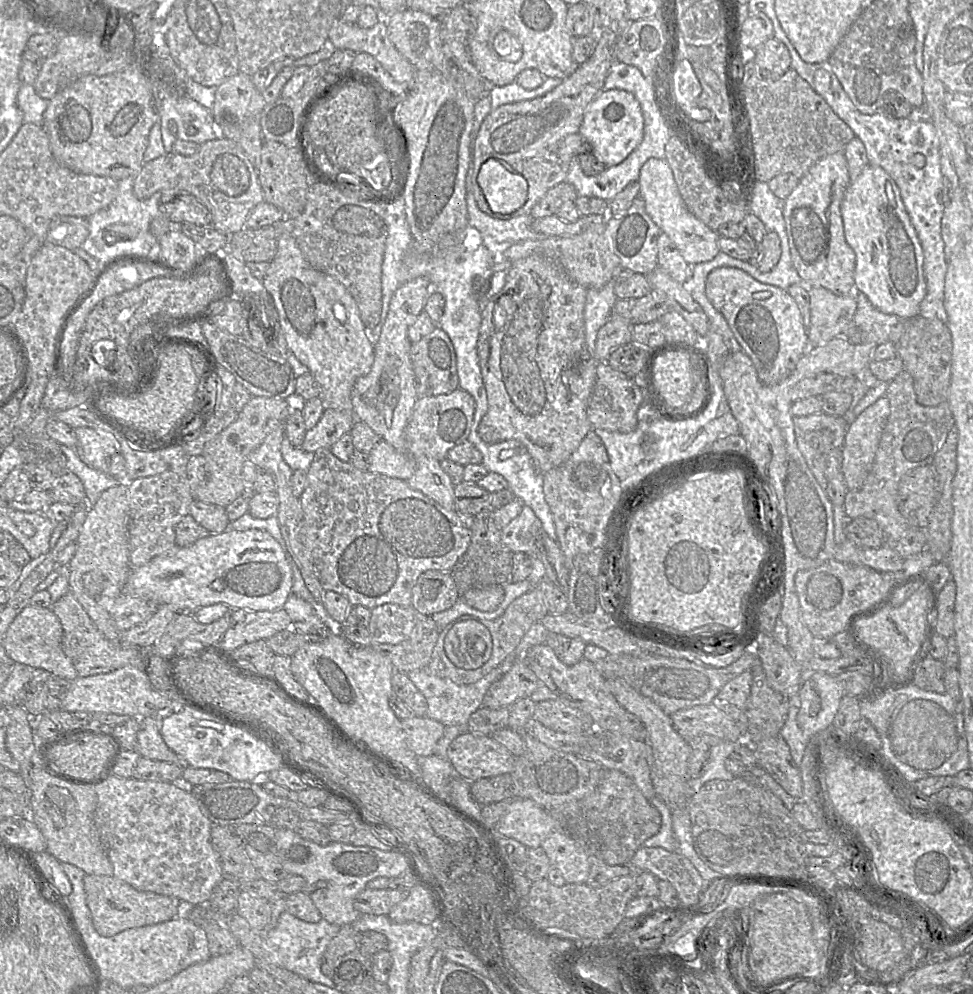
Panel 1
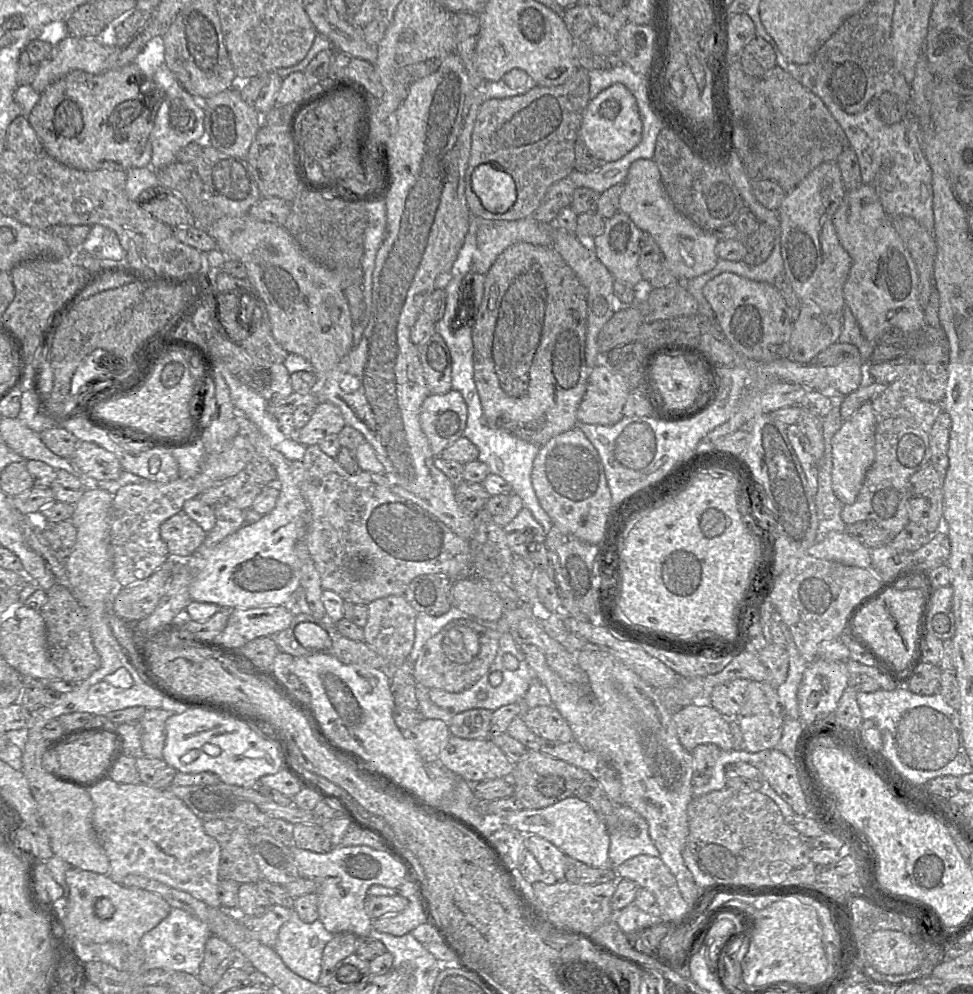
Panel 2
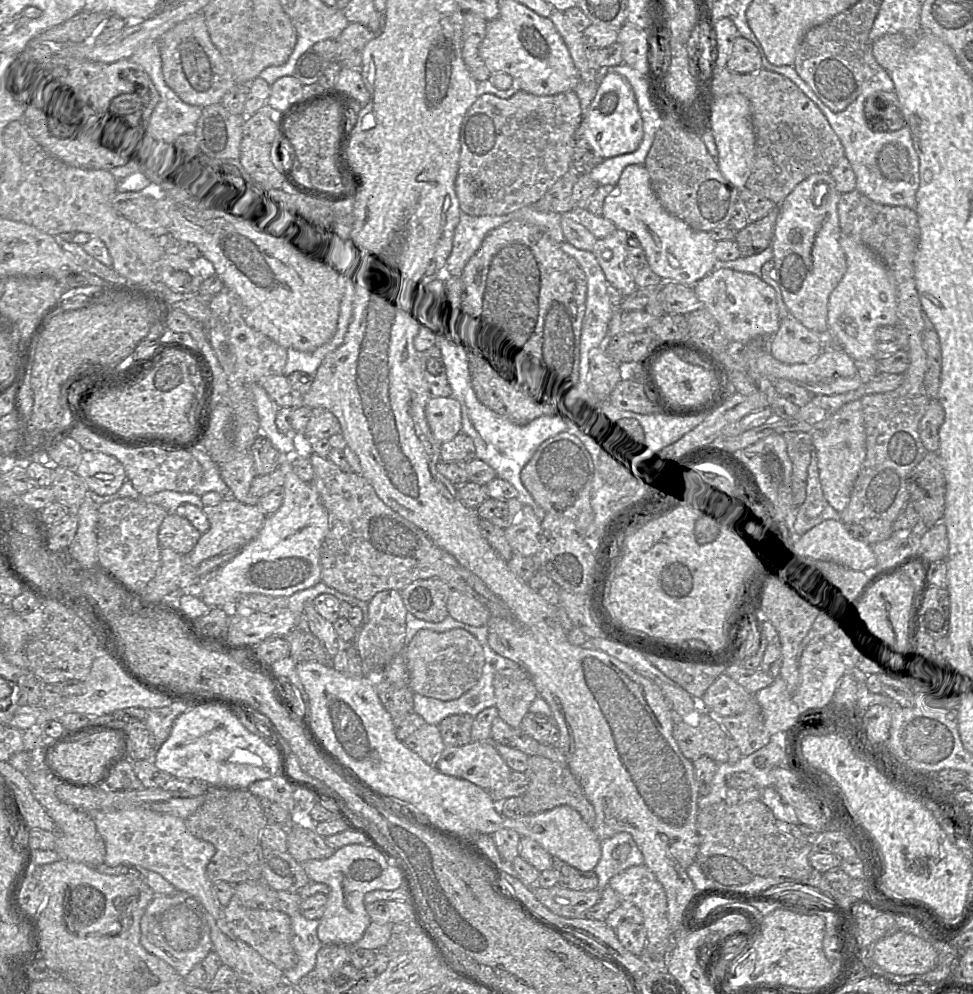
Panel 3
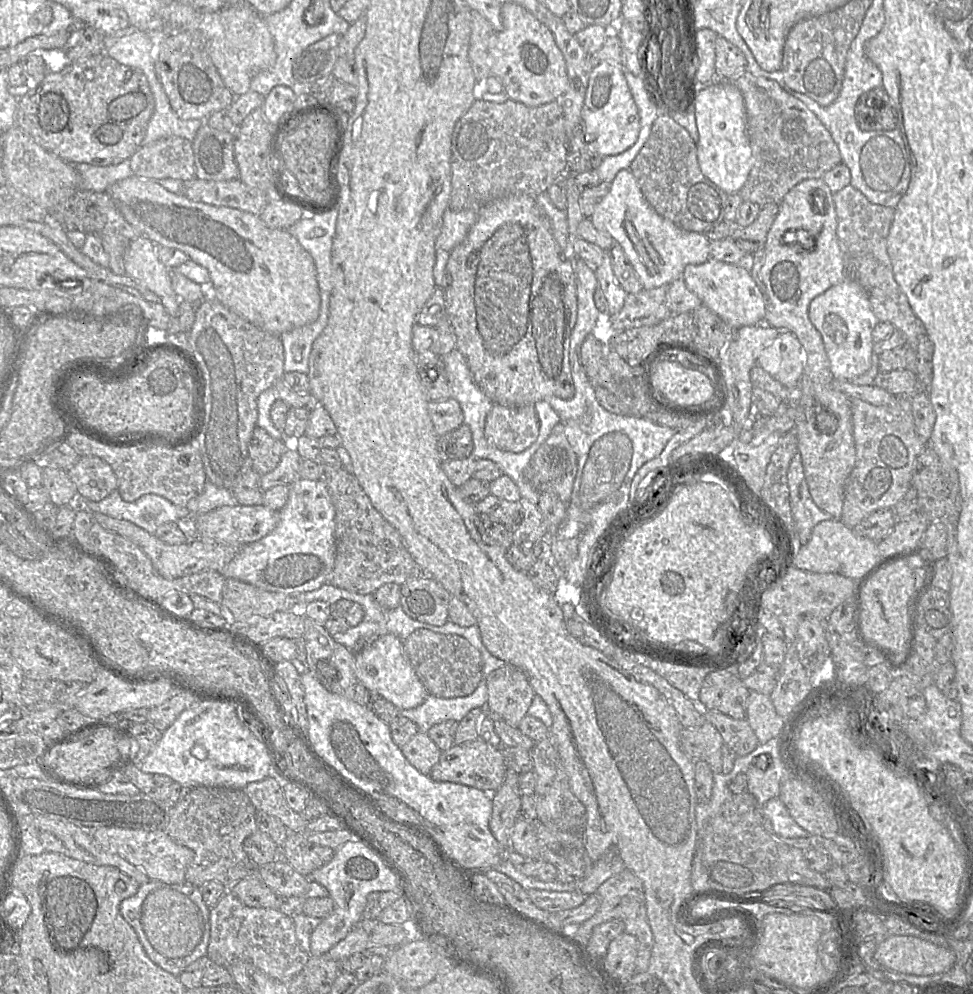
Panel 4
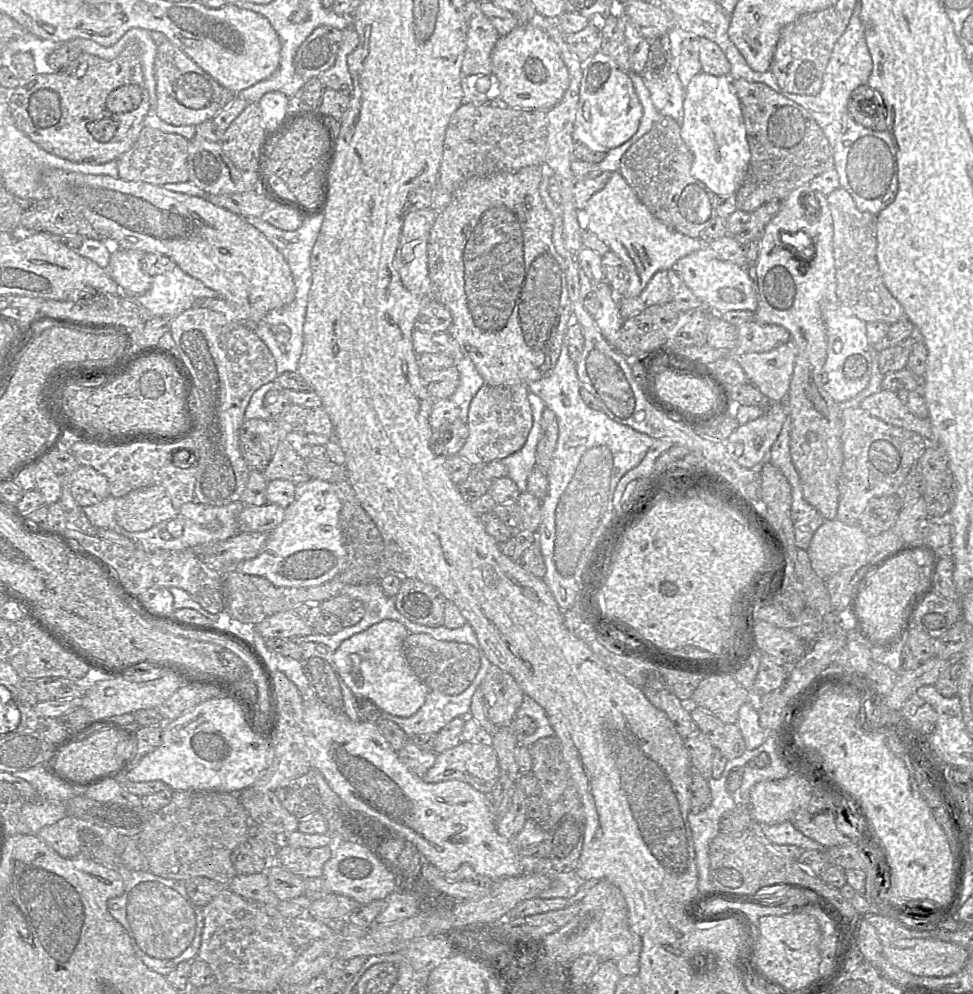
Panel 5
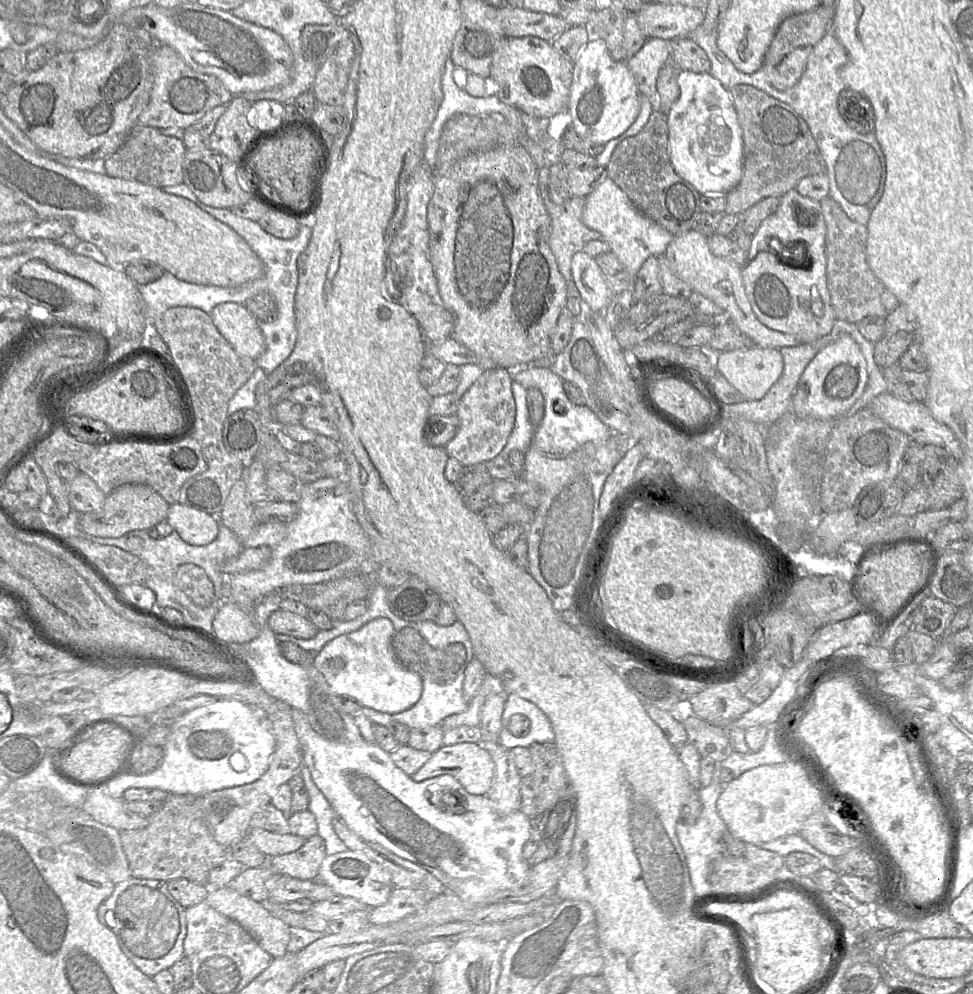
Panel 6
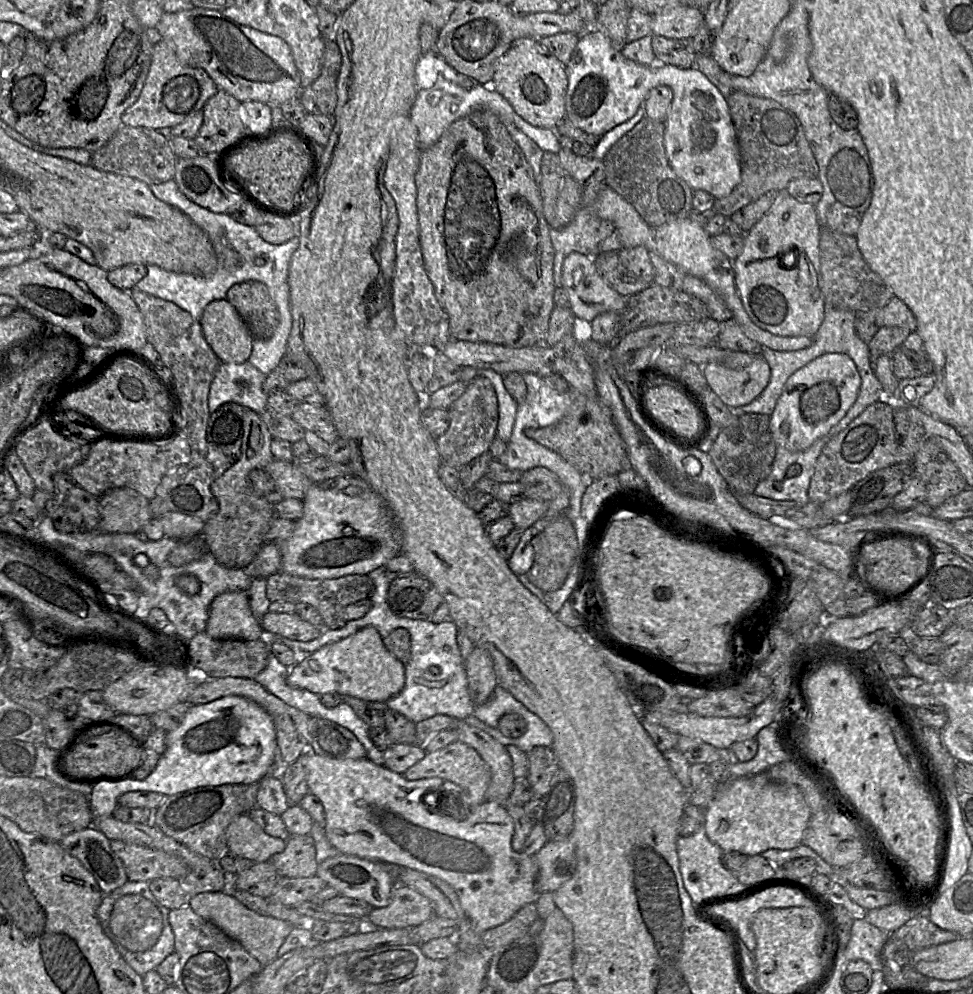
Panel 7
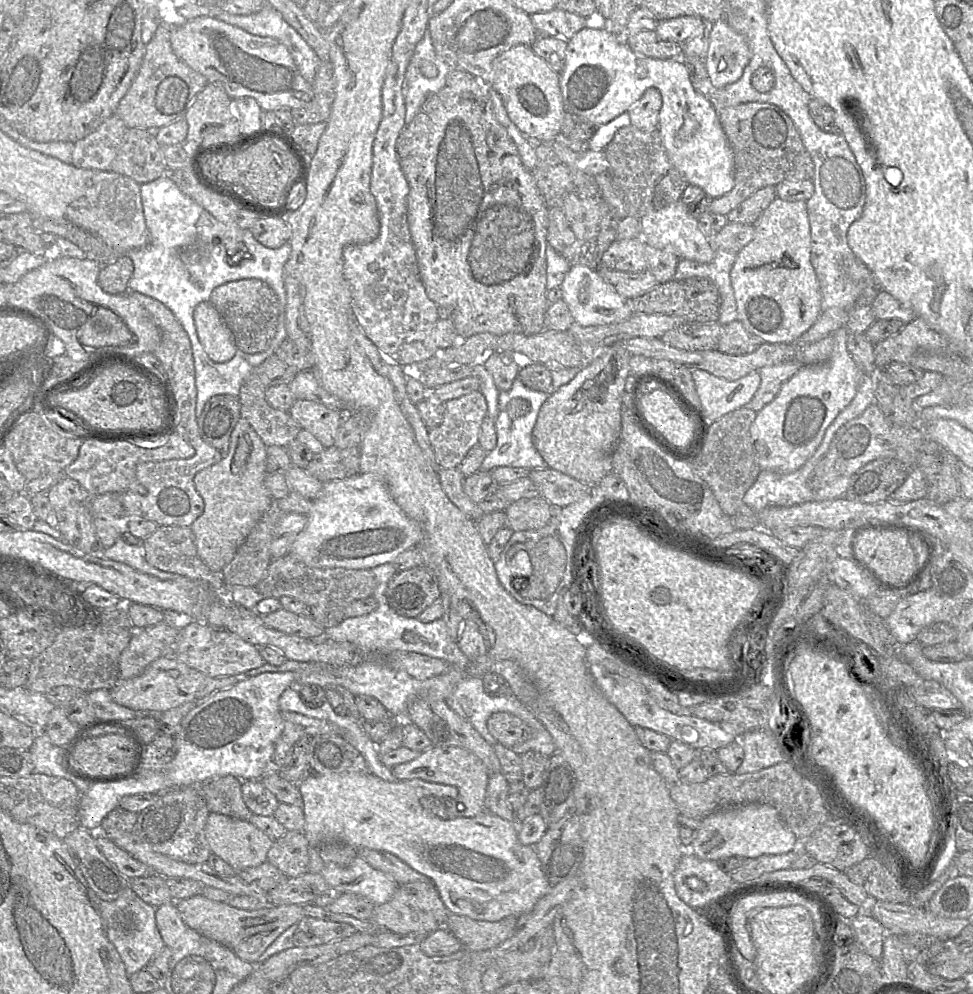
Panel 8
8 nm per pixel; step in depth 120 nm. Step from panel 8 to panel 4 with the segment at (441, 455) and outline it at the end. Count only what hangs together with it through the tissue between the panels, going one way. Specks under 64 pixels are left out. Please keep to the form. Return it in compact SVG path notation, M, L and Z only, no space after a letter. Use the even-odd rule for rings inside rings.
M494 404L485 420L487 441L499 450L519 453L536 439L539 421L533 405L508 407Z

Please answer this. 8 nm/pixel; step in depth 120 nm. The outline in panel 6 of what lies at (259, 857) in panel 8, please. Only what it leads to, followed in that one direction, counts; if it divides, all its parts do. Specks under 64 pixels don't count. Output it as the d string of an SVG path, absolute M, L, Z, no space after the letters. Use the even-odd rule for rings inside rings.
M251 828L248 837L267 857L295 852L306 841L305 838L292 833L277 834L259 828Z

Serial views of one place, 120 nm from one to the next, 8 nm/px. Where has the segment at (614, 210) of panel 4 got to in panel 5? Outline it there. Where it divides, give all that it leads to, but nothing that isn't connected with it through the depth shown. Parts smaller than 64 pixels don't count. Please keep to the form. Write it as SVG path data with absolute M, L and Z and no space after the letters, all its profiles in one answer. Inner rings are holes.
M618 171L602 190L592 195L581 213L585 228L602 240L627 268L629 286L621 298L638 296L657 271L672 269L680 258L705 246L699 238L676 232L654 217Z

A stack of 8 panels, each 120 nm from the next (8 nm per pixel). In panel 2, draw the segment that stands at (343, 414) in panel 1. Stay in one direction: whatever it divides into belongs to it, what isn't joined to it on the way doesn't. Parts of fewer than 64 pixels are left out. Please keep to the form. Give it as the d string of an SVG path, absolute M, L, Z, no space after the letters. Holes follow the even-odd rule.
M322 401L309 422L297 430L295 438L304 446L318 445L330 435L338 435L346 426L341 410L334 404Z

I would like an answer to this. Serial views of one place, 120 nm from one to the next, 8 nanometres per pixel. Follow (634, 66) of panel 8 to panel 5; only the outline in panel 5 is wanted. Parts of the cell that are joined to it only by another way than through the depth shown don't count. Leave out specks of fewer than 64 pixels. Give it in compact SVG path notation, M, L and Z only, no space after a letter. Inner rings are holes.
M600 50L583 64L576 111L577 123L602 147L616 148L635 134L642 118L642 105L629 77L630 71L620 69L613 58ZM695 75L685 88L681 137L693 156L691 174L716 195L733 195L741 186L750 161L750 149L740 101L729 76Z

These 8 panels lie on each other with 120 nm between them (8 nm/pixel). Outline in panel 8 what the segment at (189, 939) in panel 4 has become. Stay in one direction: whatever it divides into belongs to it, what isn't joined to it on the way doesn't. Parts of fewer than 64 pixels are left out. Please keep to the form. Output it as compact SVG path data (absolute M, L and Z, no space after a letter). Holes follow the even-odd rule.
M129 886L117 899L101 902L106 936L119 953L128 976L144 970L165 946L156 926L155 914L156 908L143 901Z

